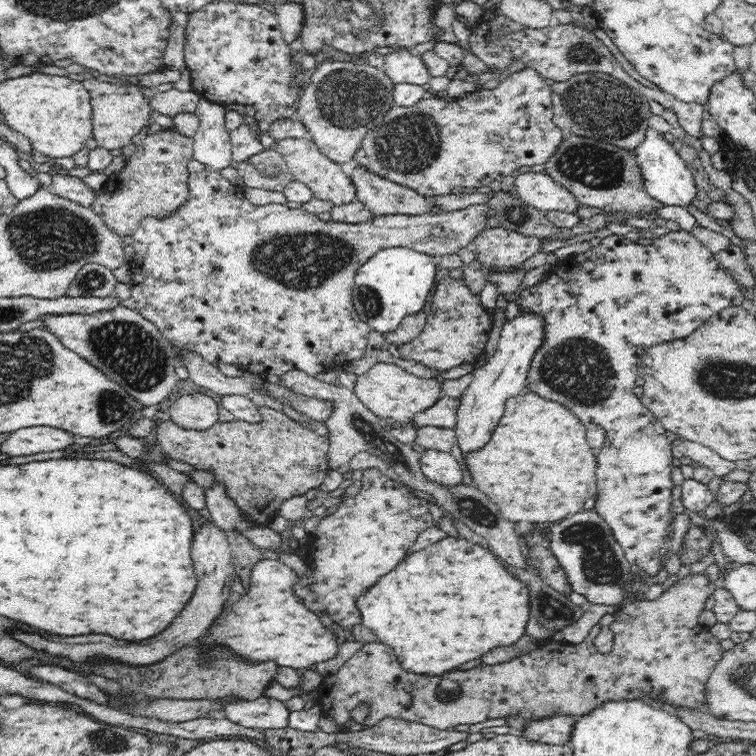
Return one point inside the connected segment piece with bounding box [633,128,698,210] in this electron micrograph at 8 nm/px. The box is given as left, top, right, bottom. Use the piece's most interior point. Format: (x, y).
(667, 180)

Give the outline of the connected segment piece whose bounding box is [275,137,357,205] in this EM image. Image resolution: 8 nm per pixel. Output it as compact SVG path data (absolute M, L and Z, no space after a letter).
M310 137L278 141L275 150L284 157L294 180L304 183L304 186L313 192L314 197L326 202L330 201L333 205L348 204L357 200L356 187L352 179L342 171L340 163L330 160Z

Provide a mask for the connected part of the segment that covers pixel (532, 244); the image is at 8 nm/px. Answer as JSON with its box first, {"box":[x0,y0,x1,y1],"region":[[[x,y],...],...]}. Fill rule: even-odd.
{"box":[470,226,549,269],"region":[[[499,226],[484,229],[470,247],[482,268],[516,269],[540,252],[546,240],[549,238],[530,238]]]}

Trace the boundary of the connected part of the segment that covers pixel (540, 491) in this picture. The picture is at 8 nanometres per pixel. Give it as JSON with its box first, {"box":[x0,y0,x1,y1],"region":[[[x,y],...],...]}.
{"box":[468,391,597,524],"region":[[[534,391],[510,398],[505,408],[506,414],[490,444],[478,454],[468,454],[468,458],[472,456],[470,470],[476,486],[488,494],[512,522],[526,520],[532,524],[557,523],[566,516],[578,514],[586,500],[590,500],[597,491],[594,476],[596,458],[590,444],[586,442],[586,426],[563,404],[542,398]]]}

